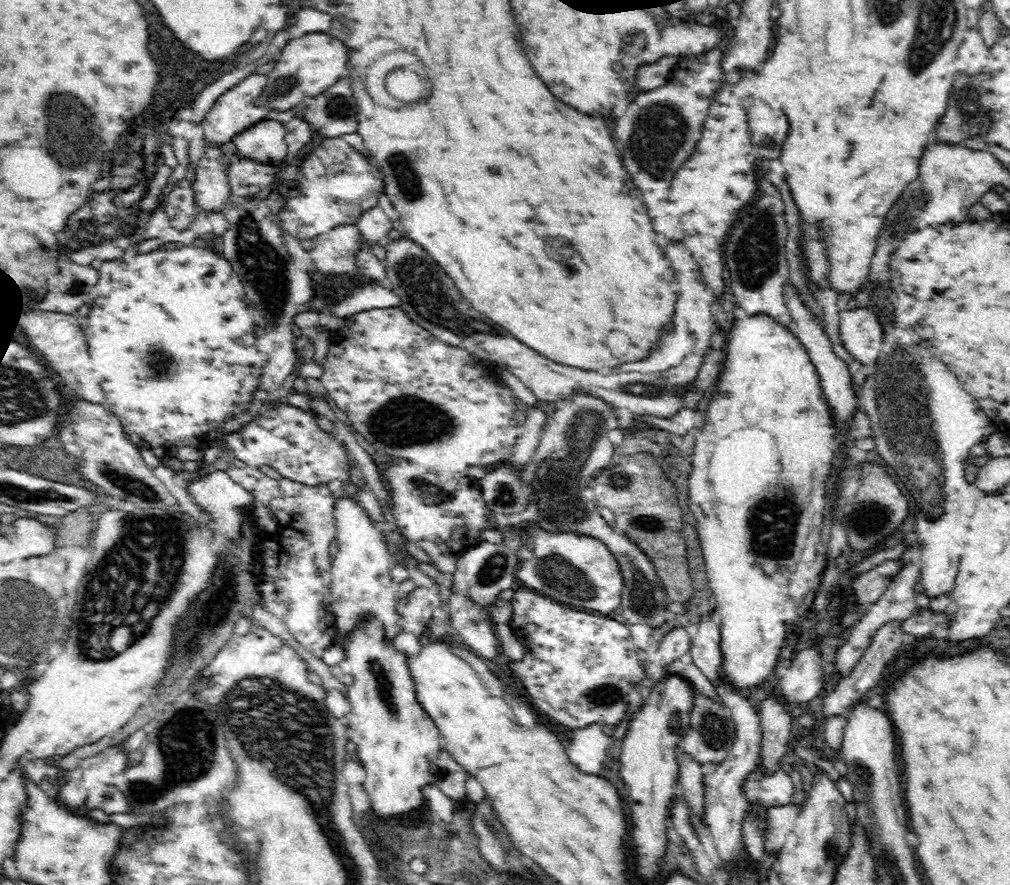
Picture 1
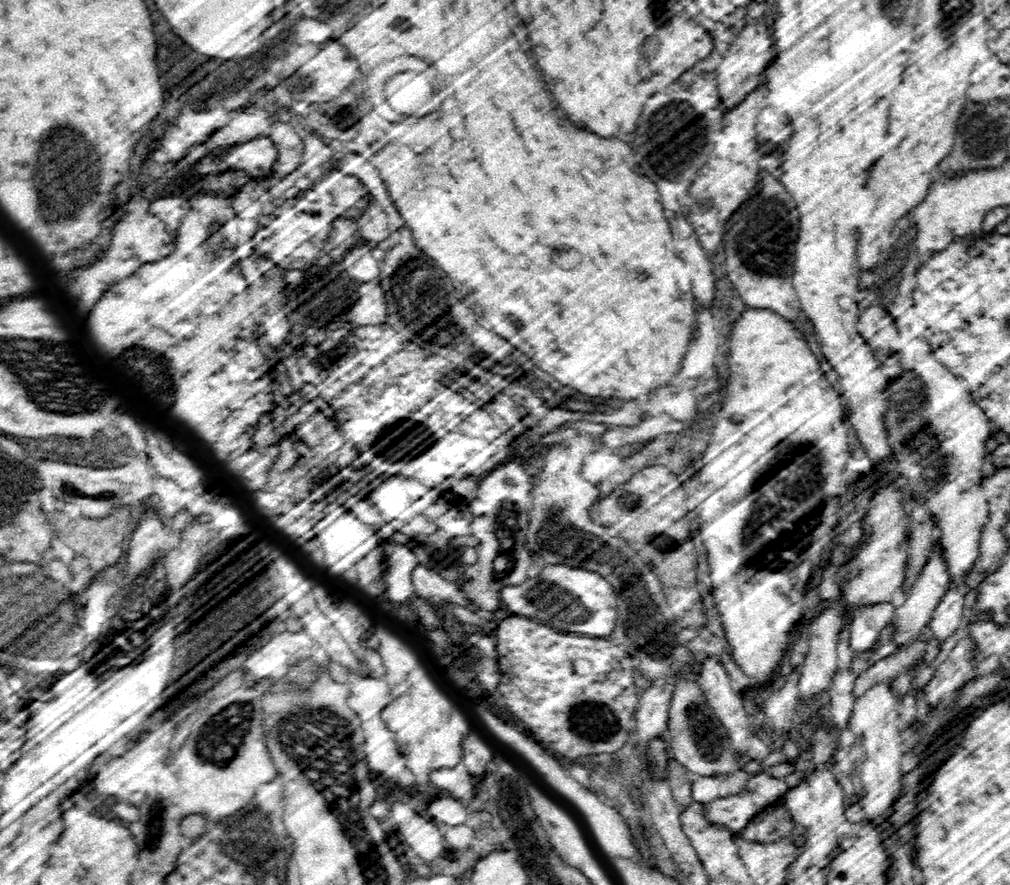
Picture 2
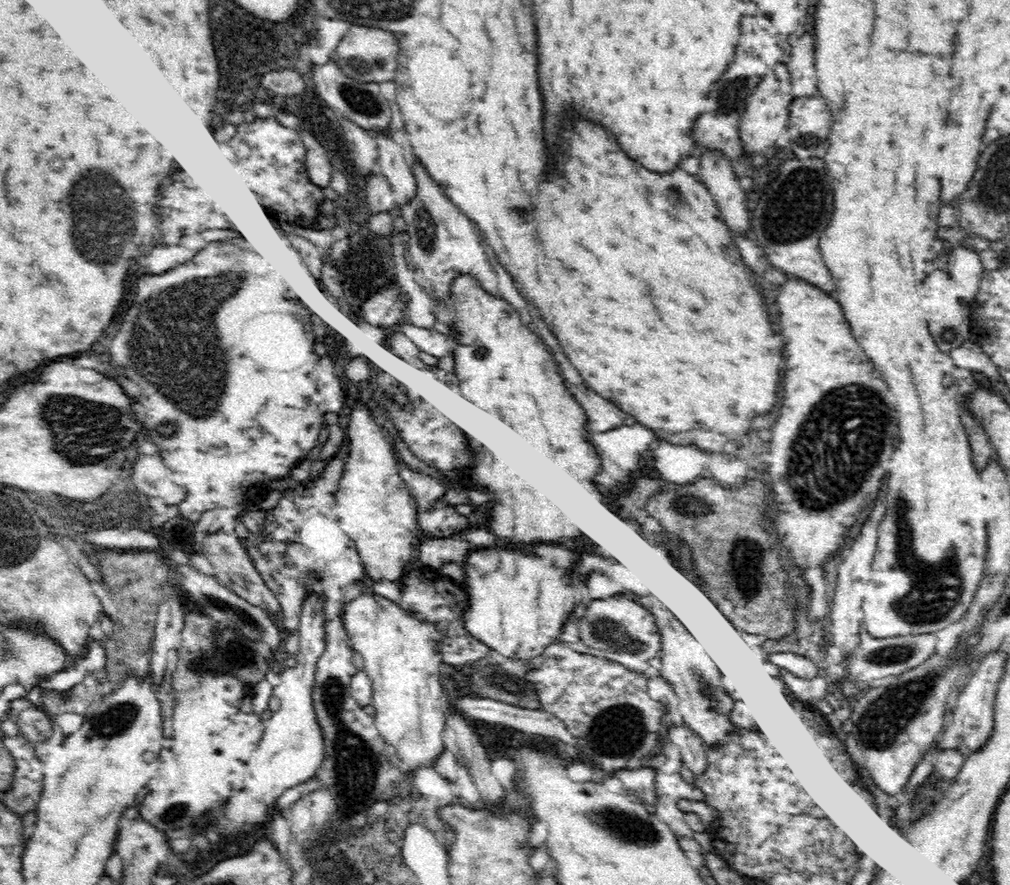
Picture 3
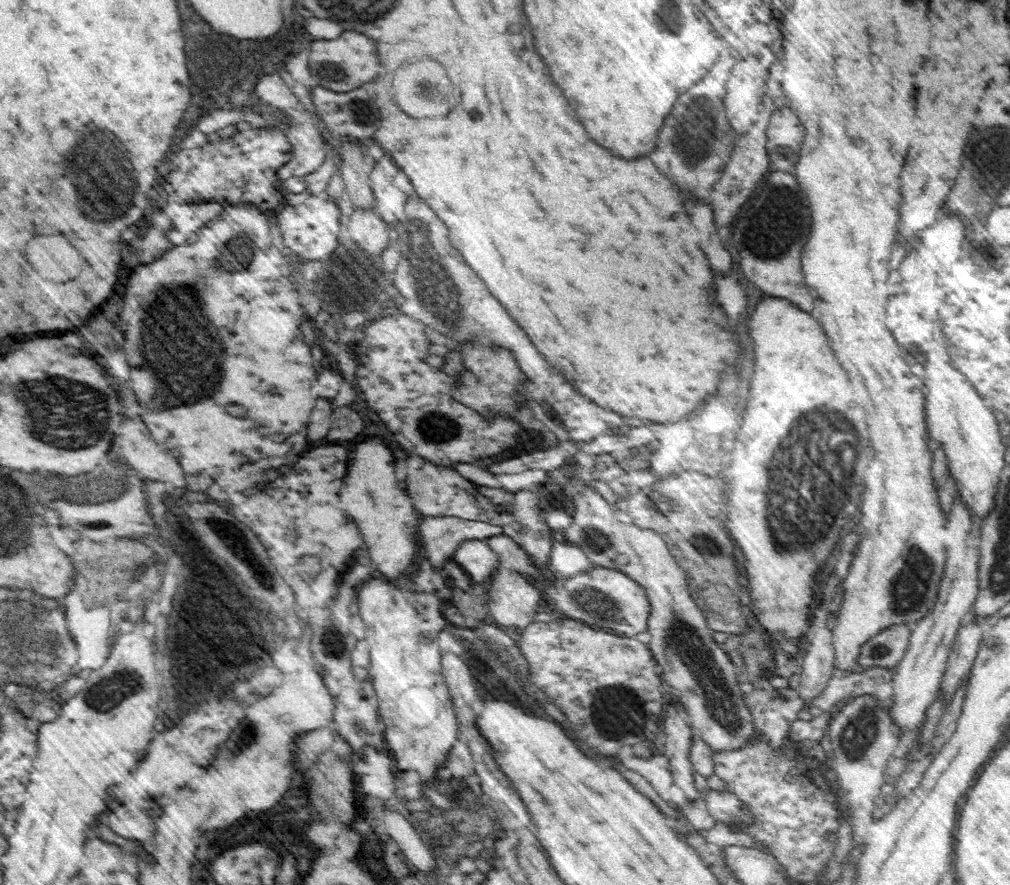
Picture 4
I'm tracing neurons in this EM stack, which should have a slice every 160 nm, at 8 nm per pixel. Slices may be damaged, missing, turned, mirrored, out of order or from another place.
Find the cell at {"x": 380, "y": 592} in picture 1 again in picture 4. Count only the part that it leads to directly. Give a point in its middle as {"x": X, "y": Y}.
{"x": 388, "y": 521}

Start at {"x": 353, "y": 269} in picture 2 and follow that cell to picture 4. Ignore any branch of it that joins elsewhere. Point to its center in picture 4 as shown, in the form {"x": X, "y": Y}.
{"x": 366, "y": 228}

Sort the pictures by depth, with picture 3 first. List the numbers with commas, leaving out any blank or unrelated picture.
3, 4, 2, 1

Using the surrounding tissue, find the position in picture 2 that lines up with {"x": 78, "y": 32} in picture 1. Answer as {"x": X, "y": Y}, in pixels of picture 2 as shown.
{"x": 65, "y": 44}

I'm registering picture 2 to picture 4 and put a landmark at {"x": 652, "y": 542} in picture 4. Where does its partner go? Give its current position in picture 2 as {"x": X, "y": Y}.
{"x": 639, "y": 554}

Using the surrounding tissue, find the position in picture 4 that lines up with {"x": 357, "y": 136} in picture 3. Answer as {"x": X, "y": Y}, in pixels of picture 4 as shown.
{"x": 352, "y": 142}

